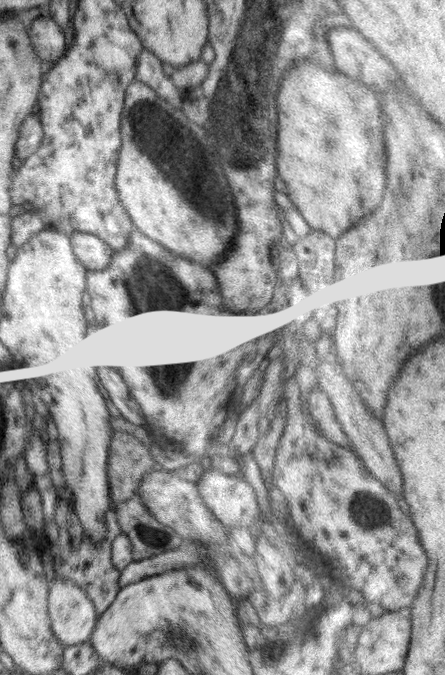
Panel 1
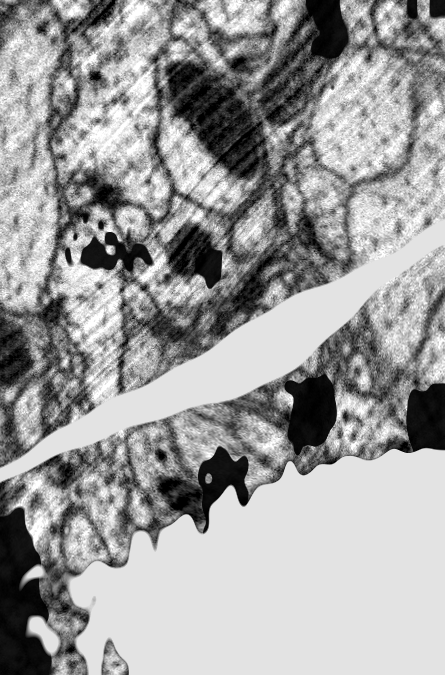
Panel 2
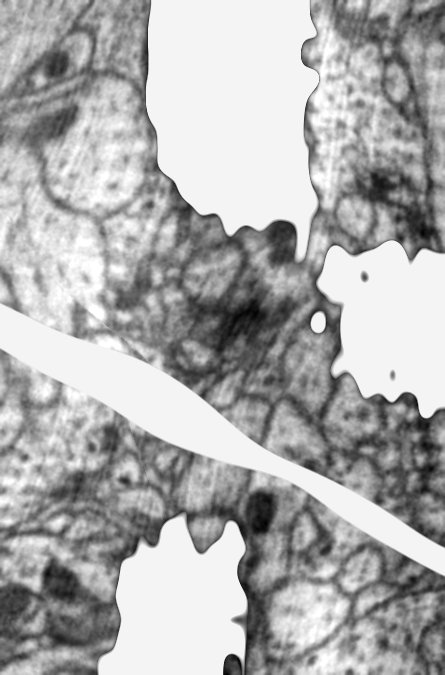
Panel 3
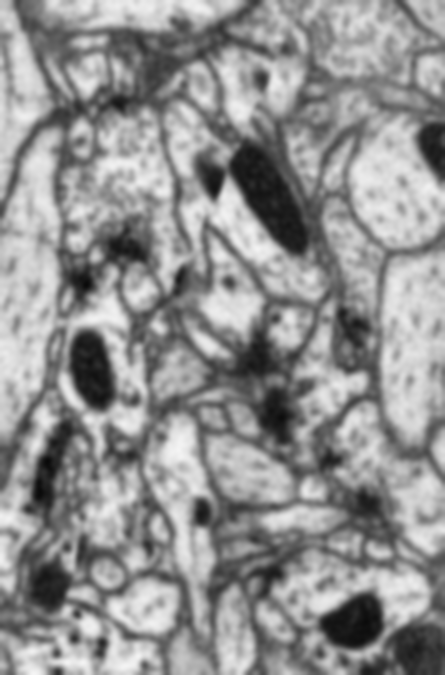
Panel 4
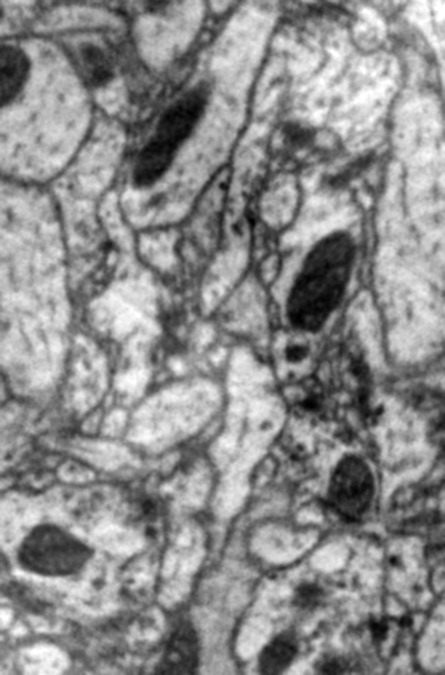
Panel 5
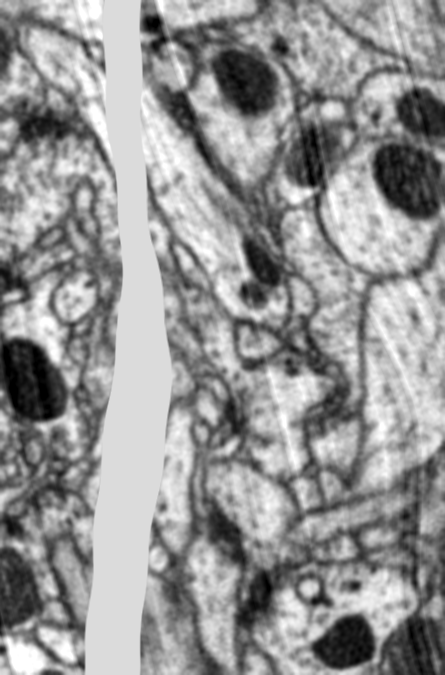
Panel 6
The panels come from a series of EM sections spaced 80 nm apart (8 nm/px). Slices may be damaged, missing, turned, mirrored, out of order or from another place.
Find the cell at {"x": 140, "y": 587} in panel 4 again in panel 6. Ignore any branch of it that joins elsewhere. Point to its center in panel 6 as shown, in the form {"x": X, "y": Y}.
{"x": 71, "y": 645}

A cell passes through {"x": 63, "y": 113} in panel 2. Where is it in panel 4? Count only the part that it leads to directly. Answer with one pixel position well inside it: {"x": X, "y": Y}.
{"x": 80, "y": 135}

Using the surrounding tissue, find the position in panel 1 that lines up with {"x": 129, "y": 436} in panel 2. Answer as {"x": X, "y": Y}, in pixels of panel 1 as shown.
{"x": 114, "y": 500}

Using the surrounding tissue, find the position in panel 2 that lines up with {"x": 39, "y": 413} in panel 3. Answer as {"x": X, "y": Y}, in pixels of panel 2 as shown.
{"x": 393, "y": 426}

